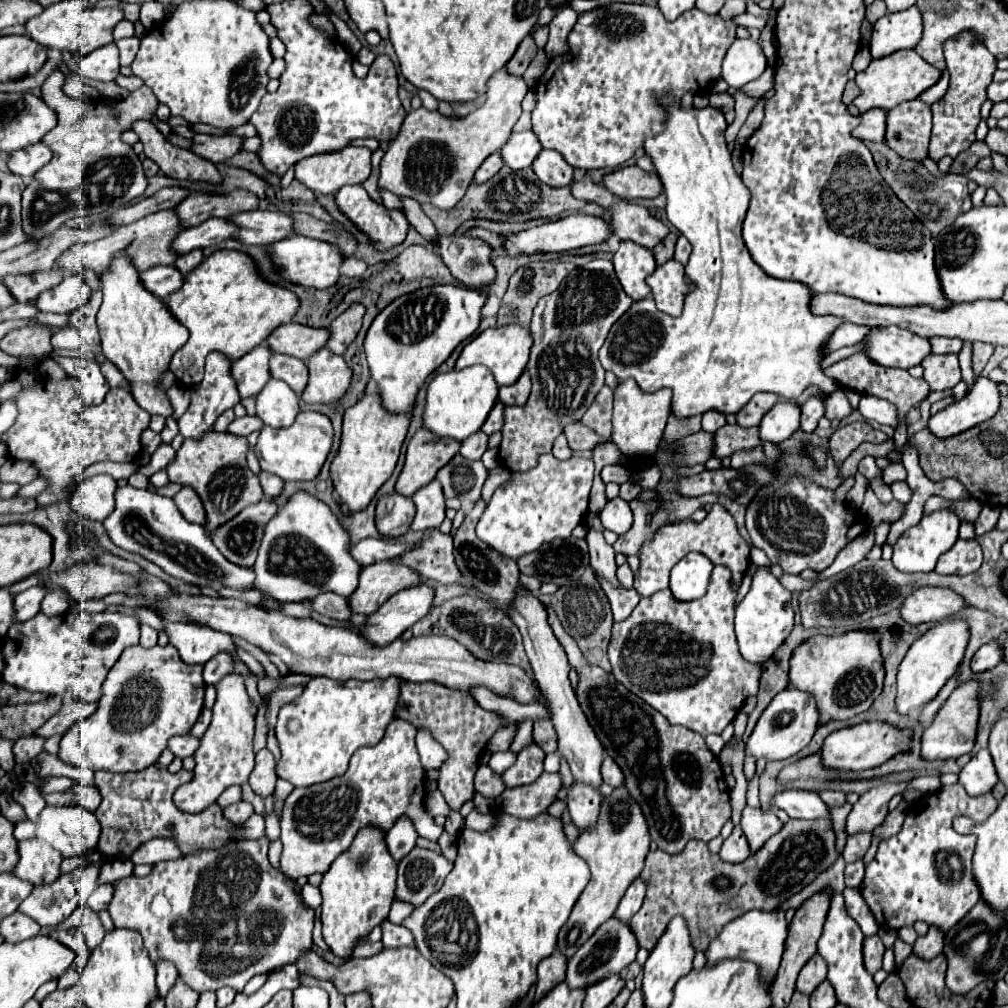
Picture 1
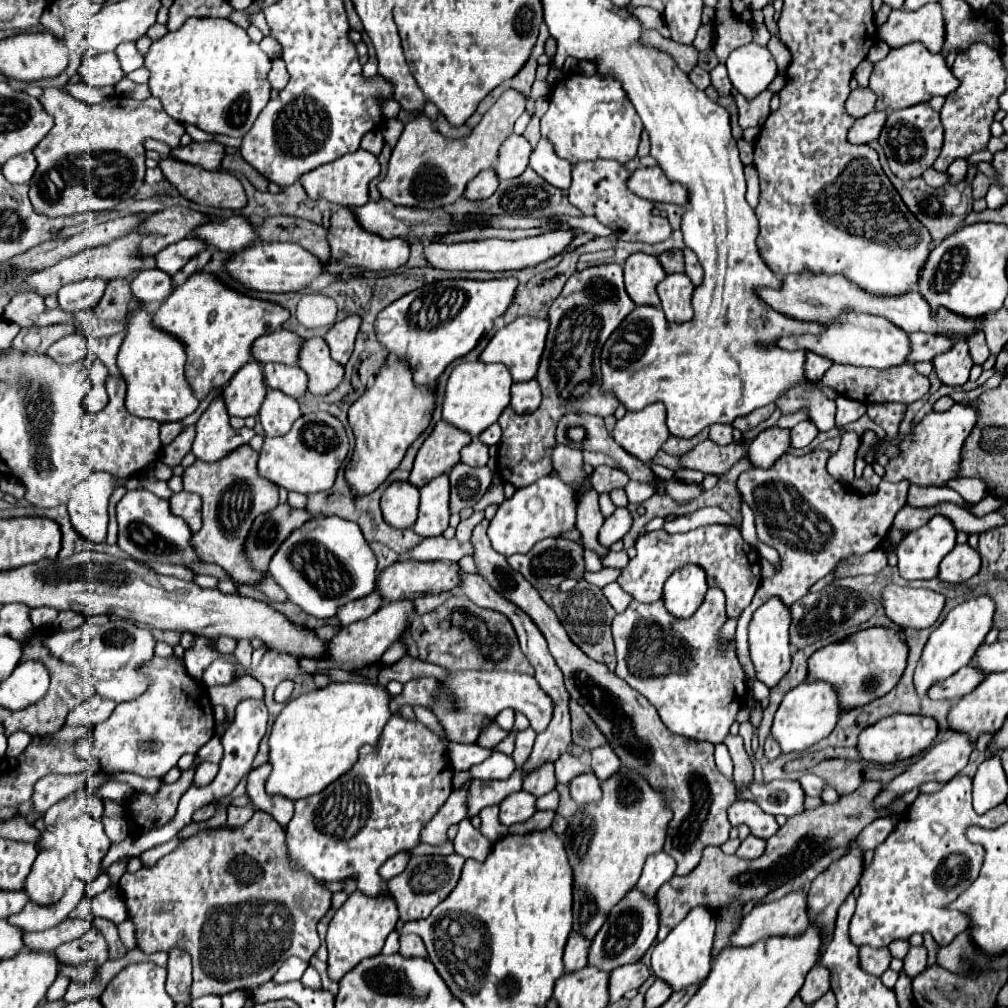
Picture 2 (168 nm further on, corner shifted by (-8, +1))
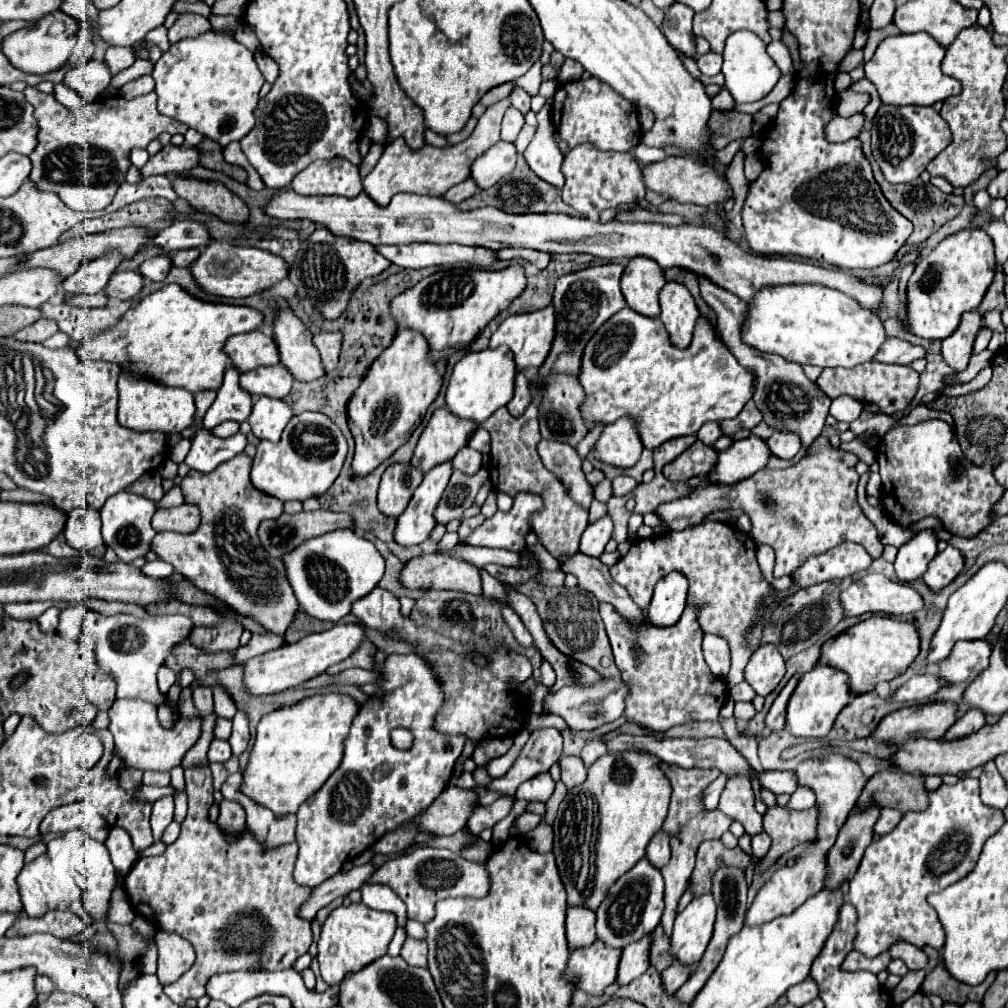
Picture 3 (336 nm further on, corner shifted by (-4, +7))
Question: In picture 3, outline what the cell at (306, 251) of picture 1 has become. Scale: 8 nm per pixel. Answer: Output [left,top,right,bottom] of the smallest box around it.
[193,243,289,297]

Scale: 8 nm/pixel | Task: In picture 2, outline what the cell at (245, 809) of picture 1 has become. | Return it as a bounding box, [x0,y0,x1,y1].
[227,805,255,827]

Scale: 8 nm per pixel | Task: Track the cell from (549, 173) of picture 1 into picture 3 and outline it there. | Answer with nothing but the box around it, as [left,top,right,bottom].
[523,103,565,189]

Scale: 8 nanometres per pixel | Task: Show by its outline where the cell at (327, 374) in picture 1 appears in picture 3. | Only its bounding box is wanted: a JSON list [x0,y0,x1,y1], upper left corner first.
[273,311,325,381]

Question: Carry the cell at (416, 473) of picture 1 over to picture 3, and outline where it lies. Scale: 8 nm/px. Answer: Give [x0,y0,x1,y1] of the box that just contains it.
[411,409,475,473]

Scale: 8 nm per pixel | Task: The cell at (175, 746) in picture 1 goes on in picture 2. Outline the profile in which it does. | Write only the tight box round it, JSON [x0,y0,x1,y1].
[197,737,223,763]

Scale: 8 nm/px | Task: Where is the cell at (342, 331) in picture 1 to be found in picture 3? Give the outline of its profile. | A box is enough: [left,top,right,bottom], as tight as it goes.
[313,331,343,371]

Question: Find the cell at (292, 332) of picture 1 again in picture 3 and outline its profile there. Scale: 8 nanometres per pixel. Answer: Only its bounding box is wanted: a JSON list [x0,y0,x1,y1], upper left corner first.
[225,331,281,373]

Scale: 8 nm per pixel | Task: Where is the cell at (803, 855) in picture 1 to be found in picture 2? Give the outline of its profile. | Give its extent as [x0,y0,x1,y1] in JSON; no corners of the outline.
[657,781,907,927]

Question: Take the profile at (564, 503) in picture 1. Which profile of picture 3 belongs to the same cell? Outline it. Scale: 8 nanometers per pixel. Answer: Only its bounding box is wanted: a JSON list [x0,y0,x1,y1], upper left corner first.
[465,491,543,553]

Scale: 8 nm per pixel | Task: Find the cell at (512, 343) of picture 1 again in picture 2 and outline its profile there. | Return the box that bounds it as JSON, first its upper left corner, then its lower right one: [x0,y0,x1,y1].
[481,317,547,381]

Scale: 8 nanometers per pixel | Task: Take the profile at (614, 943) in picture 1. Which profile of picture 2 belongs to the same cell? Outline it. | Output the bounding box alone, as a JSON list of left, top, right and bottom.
[589,887,659,973]

